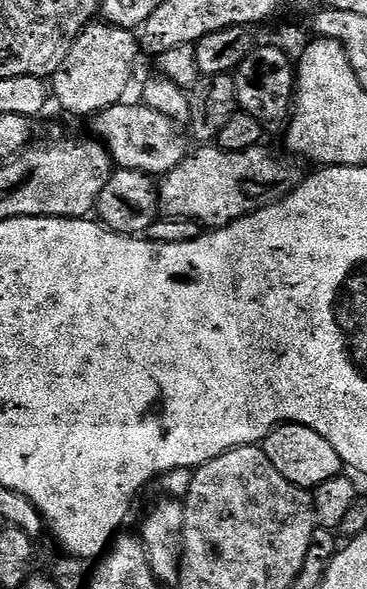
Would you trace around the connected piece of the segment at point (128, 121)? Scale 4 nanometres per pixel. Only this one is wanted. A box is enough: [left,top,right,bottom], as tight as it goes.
[92,102,187,177]

